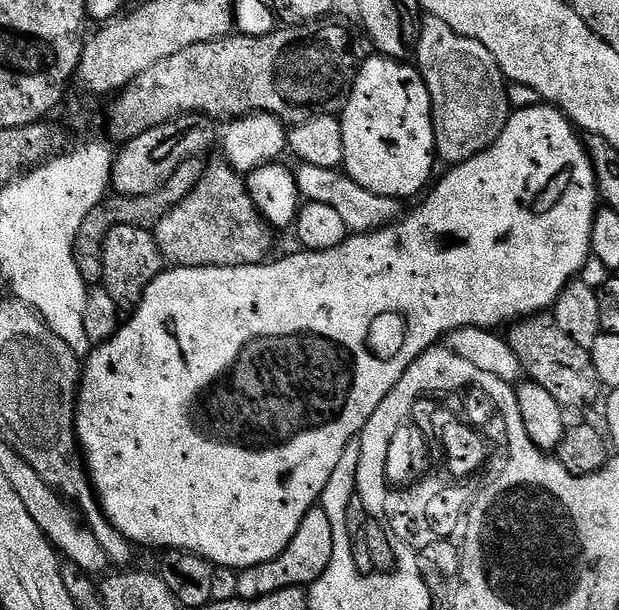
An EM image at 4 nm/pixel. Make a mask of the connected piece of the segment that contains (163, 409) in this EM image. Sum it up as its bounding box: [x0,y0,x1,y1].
[75,102,601,570]

